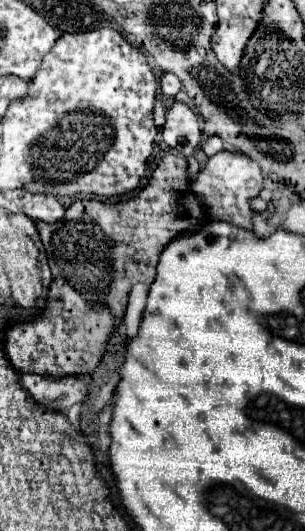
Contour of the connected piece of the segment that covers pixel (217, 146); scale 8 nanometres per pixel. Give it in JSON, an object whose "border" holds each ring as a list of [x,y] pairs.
{"border":[[[218,136],[208,138],[208,140],[204,142],[204,146],[202,146],[202,152],[204,152],[206,156],[214,156],[214,154],[218,154],[218,152],[222,152],[222,150],[224,150],[224,144],[222,144],[222,140],[220,140]]]}

